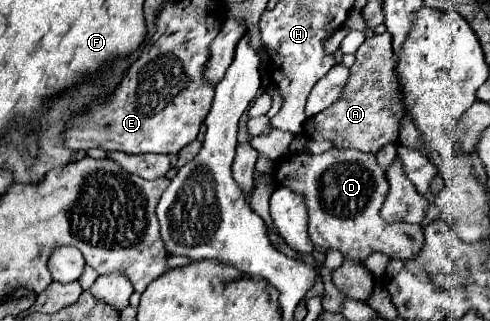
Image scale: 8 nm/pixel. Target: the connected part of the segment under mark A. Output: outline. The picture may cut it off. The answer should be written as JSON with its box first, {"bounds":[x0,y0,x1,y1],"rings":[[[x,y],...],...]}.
{"bounds":[304,35,404,153],"rings":[[[376,35],[376,39],[366,39],[362,47],[358,47],[356,63],[350,67],[348,83],[342,87],[340,99],[328,109],[320,111],[314,117],[304,121],[304,135],[314,141],[332,141],[334,147],[358,149],[362,153],[378,153],[384,145],[398,141],[398,123],[404,115],[398,83],[394,73],[394,57],[392,57],[392,41],[390,35]]]}

